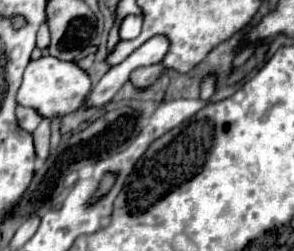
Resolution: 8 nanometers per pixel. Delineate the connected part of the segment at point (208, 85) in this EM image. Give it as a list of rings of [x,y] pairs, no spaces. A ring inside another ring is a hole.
[[[206,75],[202,81],[200,81],[200,99],[204,99],[204,101],[208,101],[210,97],[212,97],[212,93],[216,91],[216,75]]]

